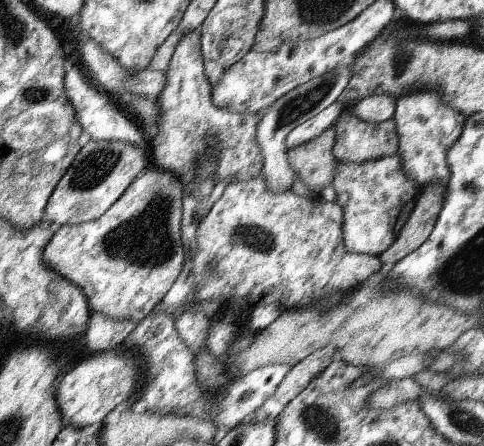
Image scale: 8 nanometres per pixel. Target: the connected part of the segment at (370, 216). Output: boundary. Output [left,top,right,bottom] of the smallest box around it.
[331,154,419,257]

